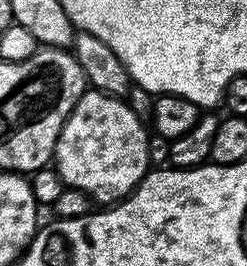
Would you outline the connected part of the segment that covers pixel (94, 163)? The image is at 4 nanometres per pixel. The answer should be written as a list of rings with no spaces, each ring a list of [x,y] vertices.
[[[85,89],[74,104],[56,145],[54,165],[65,187],[82,191],[96,204],[124,201],[150,169],[150,134],[146,126],[144,131],[144,126],[124,98],[111,98],[101,90]]]

